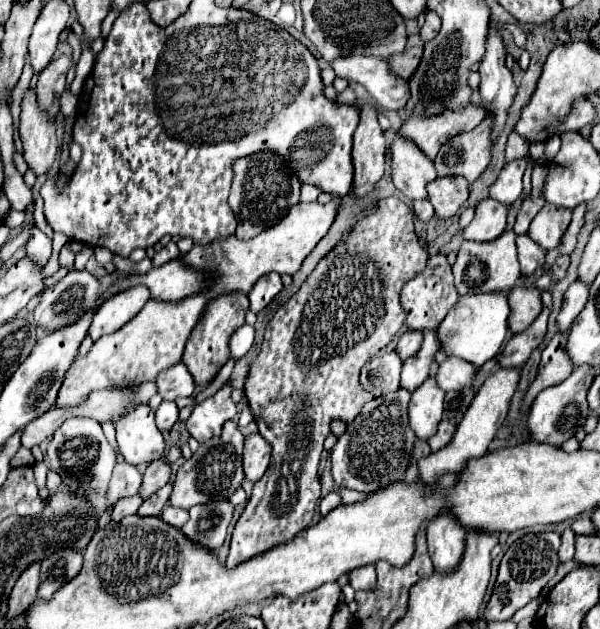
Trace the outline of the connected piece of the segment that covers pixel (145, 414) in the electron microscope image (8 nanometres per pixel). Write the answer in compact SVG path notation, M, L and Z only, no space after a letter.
M138 405L116 423L116 441L120 453L132 465L150 463L164 453L164 437L148 405Z

